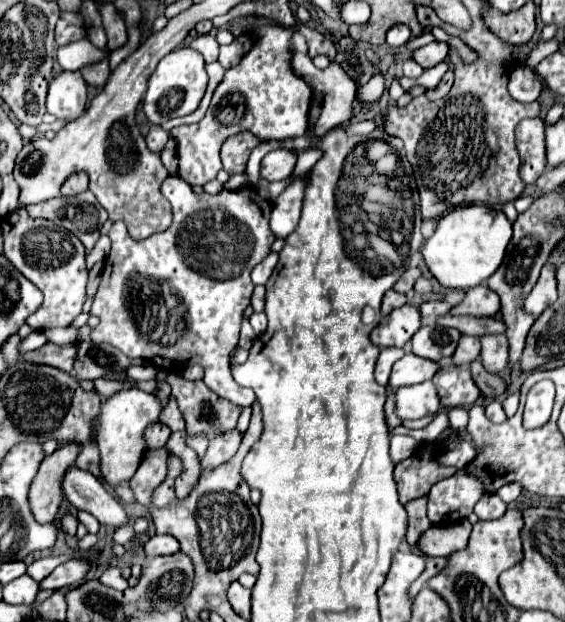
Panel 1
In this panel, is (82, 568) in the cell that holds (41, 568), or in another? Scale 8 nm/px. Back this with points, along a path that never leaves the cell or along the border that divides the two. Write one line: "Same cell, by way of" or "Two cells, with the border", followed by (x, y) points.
Two cells, with the border (38, 582), (45, 580), (45, 577), (48, 577), (51, 571), (55, 570), (55, 567), (58, 567), (65, 561), (71, 561), (72, 558)

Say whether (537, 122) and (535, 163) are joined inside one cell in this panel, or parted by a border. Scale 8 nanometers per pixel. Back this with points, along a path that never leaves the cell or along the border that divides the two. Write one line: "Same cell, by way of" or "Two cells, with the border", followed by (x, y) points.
Same cell, by way of (538, 160)

